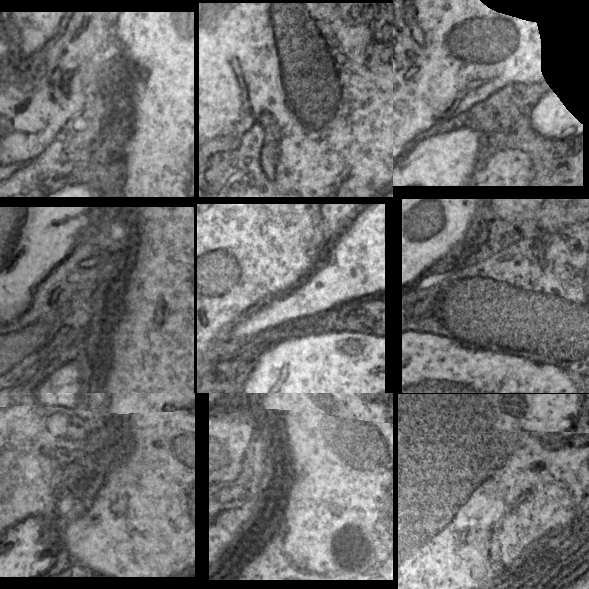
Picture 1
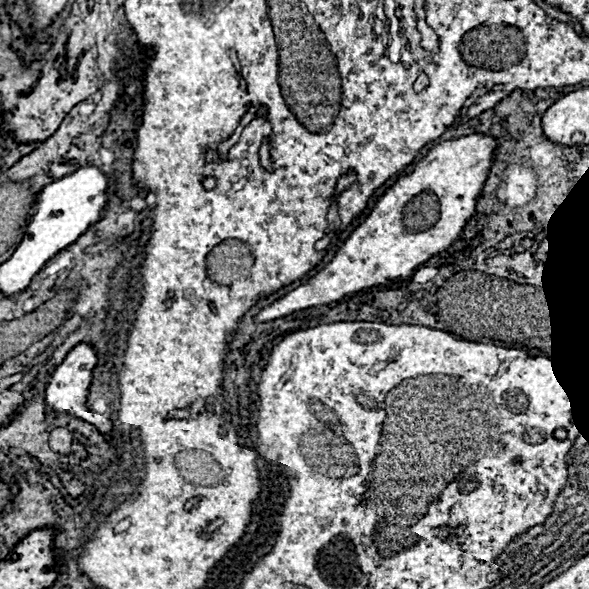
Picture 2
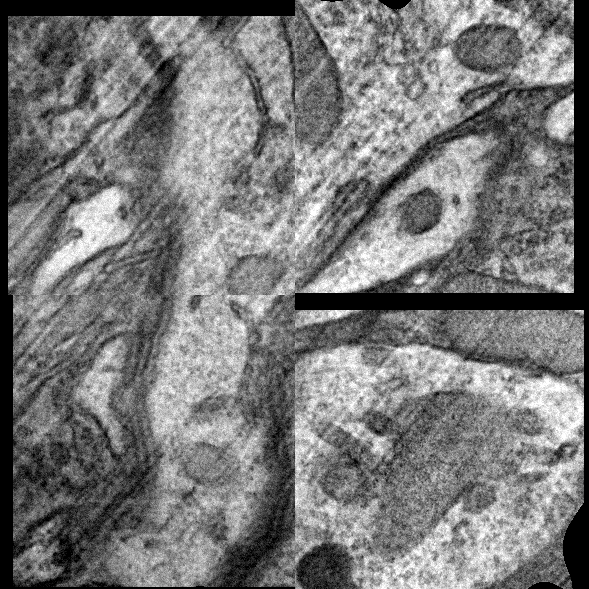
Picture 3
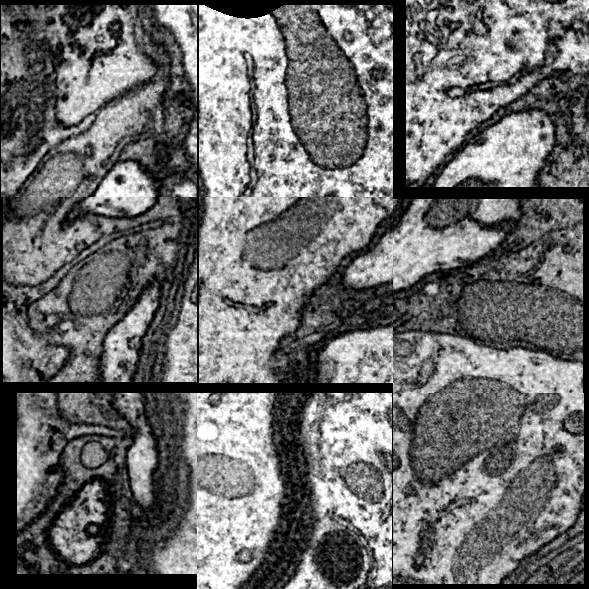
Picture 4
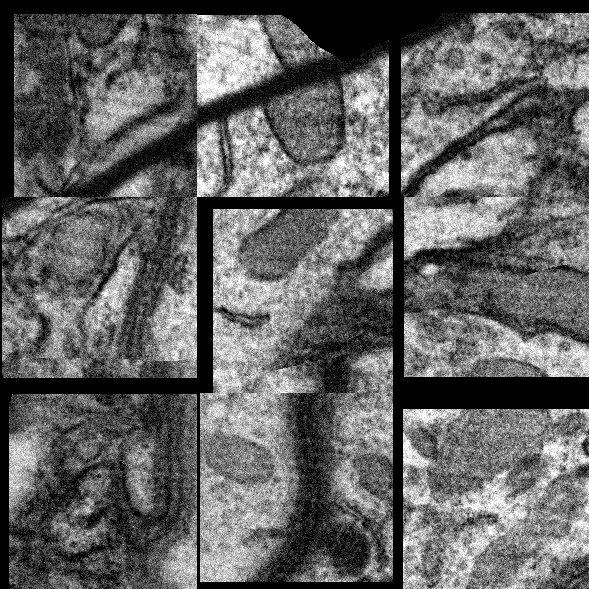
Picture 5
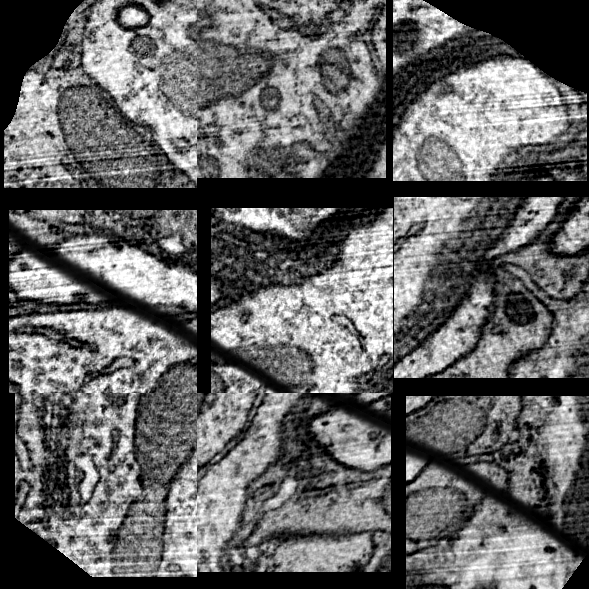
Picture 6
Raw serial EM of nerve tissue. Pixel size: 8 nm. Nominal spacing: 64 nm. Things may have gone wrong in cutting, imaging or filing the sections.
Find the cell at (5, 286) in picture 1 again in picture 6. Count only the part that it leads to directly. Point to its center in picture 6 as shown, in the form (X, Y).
(366, 432)

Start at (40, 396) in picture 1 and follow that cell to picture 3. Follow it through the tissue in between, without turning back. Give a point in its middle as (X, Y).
(97, 392)

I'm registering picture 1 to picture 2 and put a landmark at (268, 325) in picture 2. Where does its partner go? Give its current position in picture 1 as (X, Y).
(259, 336)

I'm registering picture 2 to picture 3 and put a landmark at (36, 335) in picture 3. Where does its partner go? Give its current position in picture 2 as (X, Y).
(13, 334)

